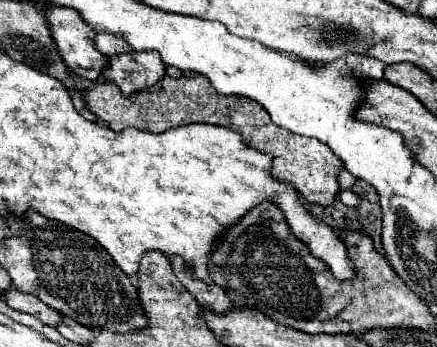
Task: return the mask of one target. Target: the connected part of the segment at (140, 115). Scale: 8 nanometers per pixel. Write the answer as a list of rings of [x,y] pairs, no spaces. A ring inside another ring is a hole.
[[[165,75],[151,89],[143,89],[129,97],[125,97],[121,89],[113,85],[113,81],[95,81],[93,87],[83,91],[83,99],[89,111],[95,113],[99,119],[107,121],[107,125],[113,127],[115,131],[137,127],[141,131],[161,133],[167,131],[169,127],[179,127],[187,123],[213,123],[213,125],[229,127],[241,135],[241,141],[247,147],[257,149],[261,153],[269,153],[273,157],[271,175],[283,183],[293,185],[309,203],[319,203],[327,207],[333,203],[335,195],[339,193],[337,173],[343,165],[341,159],[333,155],[325,143],[311,137],[289,133],[273,125],[271,117],[255,101],[237,95],[219,95],[209,85],[207,77],[195,75],[195,77],[173,79]]]

